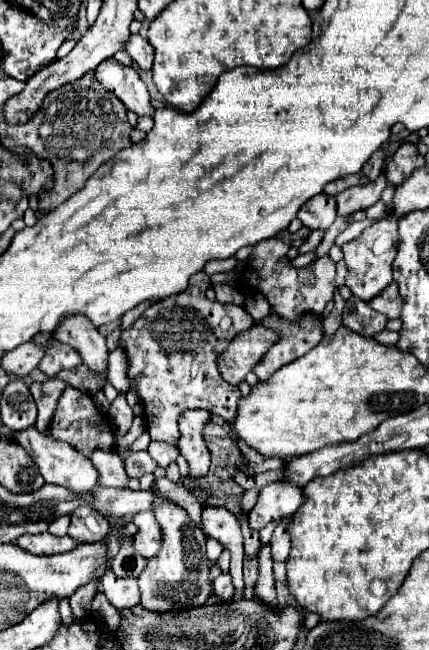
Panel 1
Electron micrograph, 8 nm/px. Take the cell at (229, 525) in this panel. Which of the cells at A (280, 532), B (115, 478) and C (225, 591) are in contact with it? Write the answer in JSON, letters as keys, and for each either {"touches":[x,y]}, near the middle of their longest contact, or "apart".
{"A":"apart","B":"apart","C":{"touches":[232,585]}}

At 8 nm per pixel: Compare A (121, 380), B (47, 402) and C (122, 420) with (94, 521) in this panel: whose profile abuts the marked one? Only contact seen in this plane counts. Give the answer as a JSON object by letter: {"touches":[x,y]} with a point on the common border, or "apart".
{"A":"apart","B":"apart","C":"apart"}

